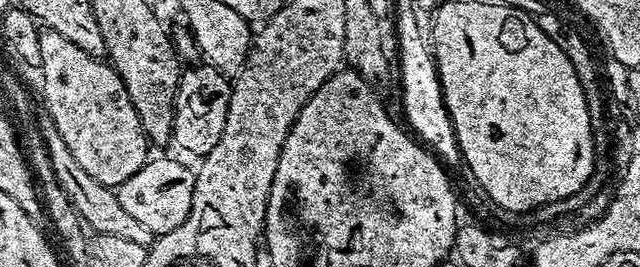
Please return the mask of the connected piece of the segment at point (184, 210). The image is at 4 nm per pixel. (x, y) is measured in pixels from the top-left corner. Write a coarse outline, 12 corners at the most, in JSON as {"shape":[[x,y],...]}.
{"shape":[[169,157],[115,189],[123,211],[154,235],[191,211],[194,170]]}

